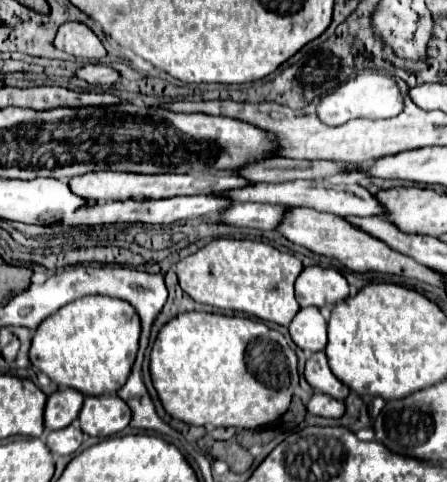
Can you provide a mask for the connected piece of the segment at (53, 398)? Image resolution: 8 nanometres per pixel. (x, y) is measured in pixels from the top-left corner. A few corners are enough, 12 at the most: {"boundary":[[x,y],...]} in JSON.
{"boundary":[[53,392],[45,406],[45,428],[69,426],[81,410],[83,394]]}

